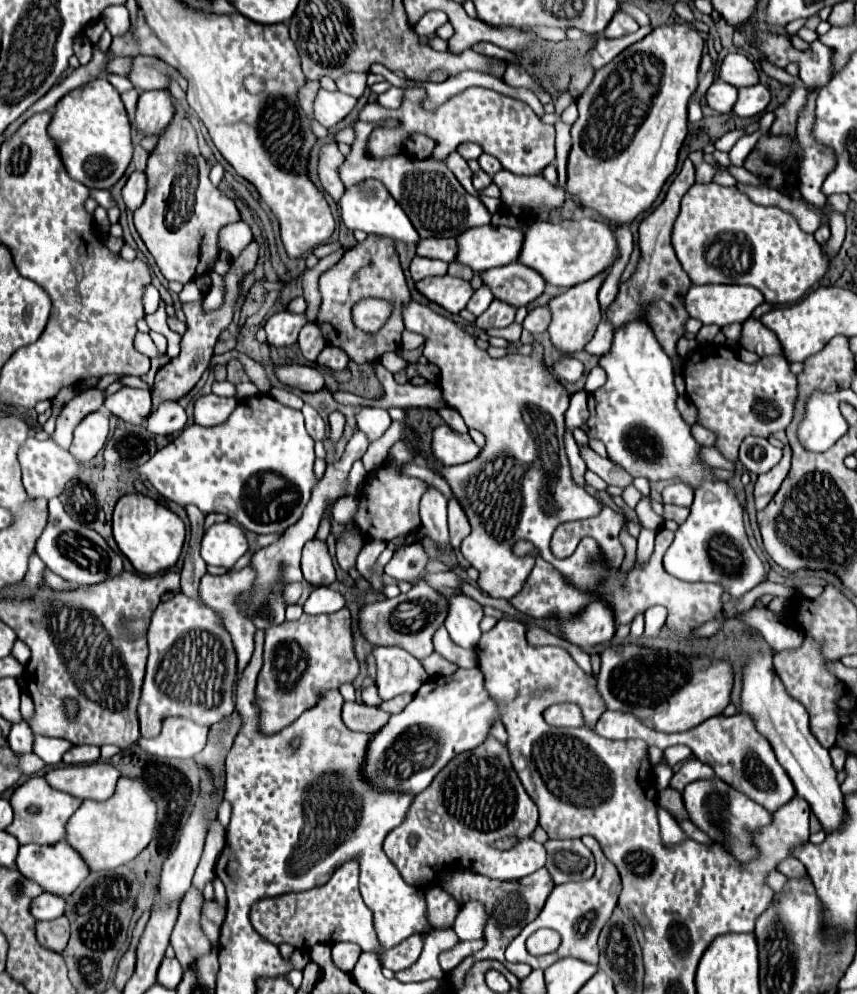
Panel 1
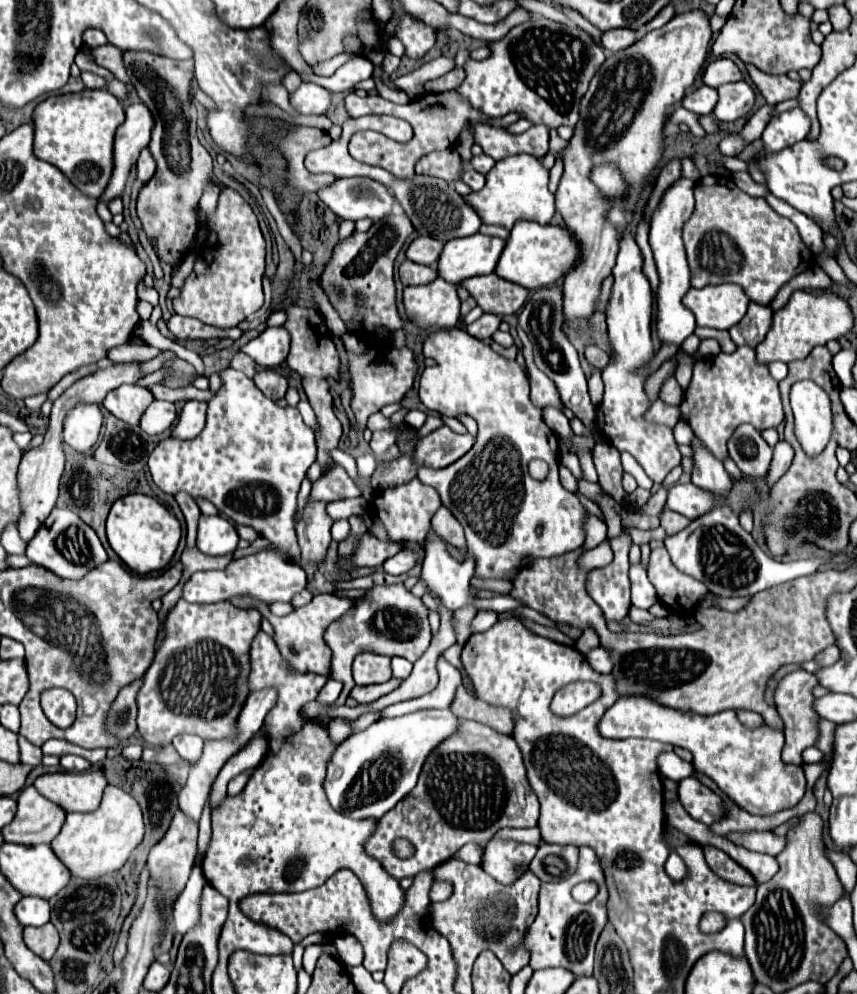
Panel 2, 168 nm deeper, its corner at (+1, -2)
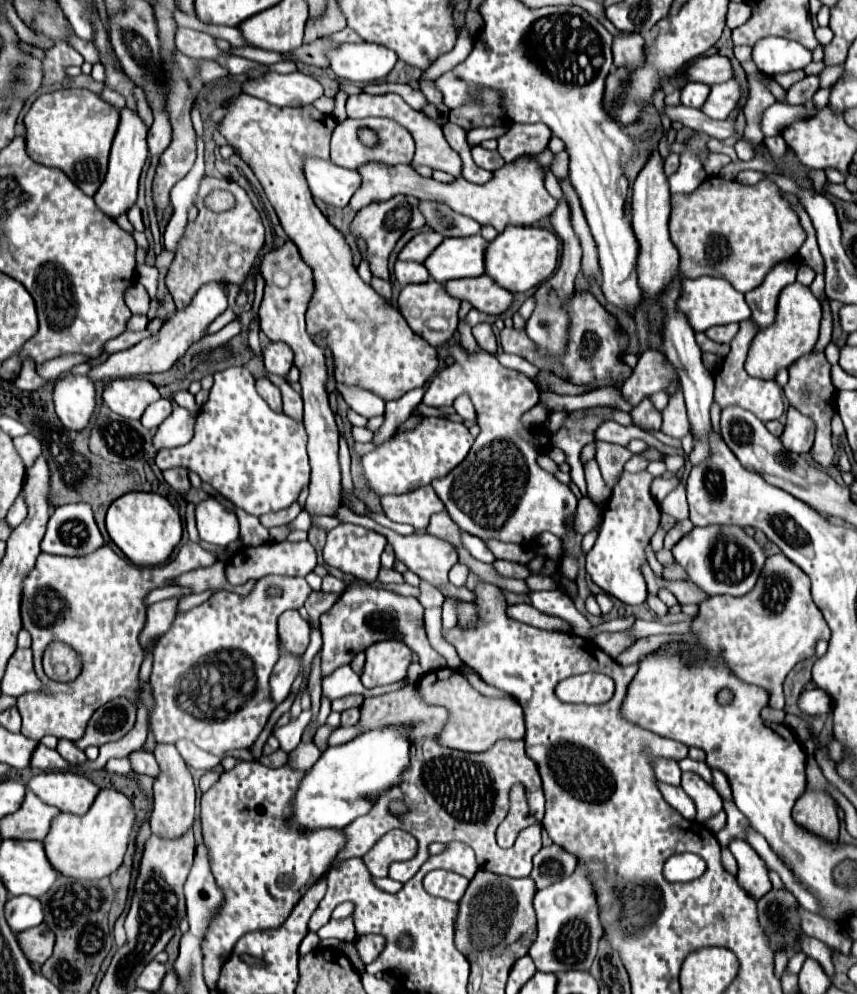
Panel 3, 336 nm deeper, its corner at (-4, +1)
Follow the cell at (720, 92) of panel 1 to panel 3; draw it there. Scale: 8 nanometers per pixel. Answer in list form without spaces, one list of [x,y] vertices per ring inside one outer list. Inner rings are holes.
[[[687,83],[687,85],[681,89],[681,103],[687,105],[687,107],[693,105],[695,109],[699,109],[699,107],[705,103],[709,91],[711,91],[711,89],[709,89],[707,85],[703,85],[703,83]]]

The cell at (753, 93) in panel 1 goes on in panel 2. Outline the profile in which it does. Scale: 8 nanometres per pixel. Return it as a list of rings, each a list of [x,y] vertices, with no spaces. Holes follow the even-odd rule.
[[[734,82],[726,86],[718,86],[718,106],[714,108],[714,116],[722,122],[734,122],[750,114],[756,104],[754,88],[746,82]]]

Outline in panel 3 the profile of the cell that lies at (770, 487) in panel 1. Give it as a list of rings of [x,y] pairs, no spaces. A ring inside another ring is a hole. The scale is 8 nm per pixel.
[[[789,407],[785,431],[781,435],[783,445],[795,453],[807,453],[813,447],[813,439],[815,439],[815,423],[807,415],[799,413],[795,407]]]

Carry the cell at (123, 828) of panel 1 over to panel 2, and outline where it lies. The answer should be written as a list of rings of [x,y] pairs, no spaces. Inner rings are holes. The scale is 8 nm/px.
[[[106,786],[104,798],[94,812],[74,812],[66,816],[62,832],[50,844],[58,858],[70,868],[72,876],[78,878],[98,878],[120,870],[132,850],[144,840],[144,820],[140,804],[132,794],[118,786]]]

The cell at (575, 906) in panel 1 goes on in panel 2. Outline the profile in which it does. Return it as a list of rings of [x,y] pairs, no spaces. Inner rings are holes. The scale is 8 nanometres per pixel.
[[[582,846],[580,848],[578,870],[562,882],[544,884],[542,890],[540,890],[538,916],[532,922],[532,926],[526,930],[524,940],[522,940],[522,946],[530,952],[530,966],[534,970],[562,966],[562,968],[572,970],[576,976],[592,976],[594,946],[596,946],[596,940],[598,940],[602,928],[608,922],[606,902],[608,902],[608,888],[606,888],[606,878],[604,878],[600,860],[598,860],[598,856],[594,854],[594,850],[590,846]],[[584,880],[592,880],[600,888],[598,896],[588,904],[576,902],[570,894],[572,888],[578,882],[584,882]]]

